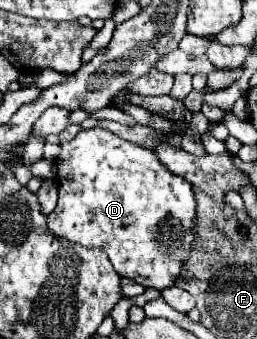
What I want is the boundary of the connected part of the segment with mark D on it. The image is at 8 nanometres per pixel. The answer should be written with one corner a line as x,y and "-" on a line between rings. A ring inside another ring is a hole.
102,127
84,129
76,139
62,143
56,167
60,197
56,209
48,215
50,231
54,231
54,235
74,239
84,247
102,249
120,277
128,277
158,291
172,287
192,251
196,209
192,185
186,183
184,177
168,171
168,167
164,167
150,149
124,141

